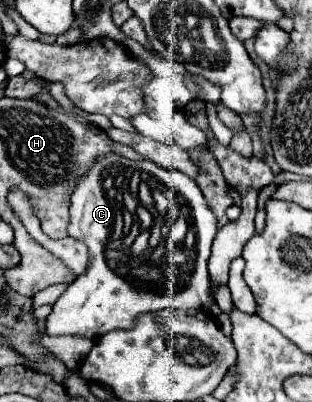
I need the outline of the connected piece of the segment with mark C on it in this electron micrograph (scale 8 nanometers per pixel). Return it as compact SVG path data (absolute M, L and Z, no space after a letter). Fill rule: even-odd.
M118 154L104 156L94 168L78 182L70 206L68 234L86 242L90 250L90 262L84 274L66 288L56 300L52 312L46 316L44 334L48 336L86 336L90 340L104 336L112 330L130 330L140 314L156 312L162 308L212 308L220 314L210 296L208 282L208 258L210 246L216 236L216 220L208 210L208 204L198 184L184 172L166 170L154 162L136 162ZM160 208L168 208L168 214L160 218Z

